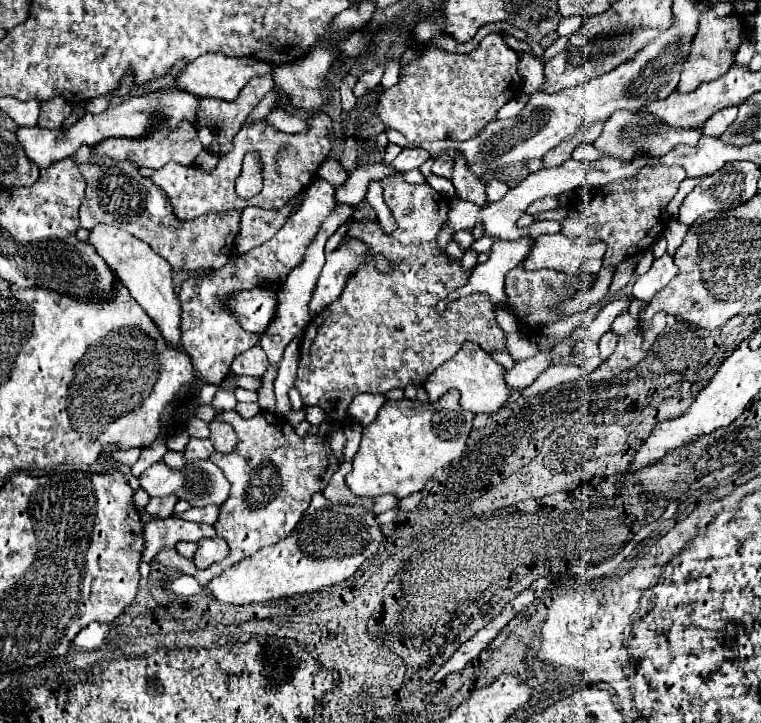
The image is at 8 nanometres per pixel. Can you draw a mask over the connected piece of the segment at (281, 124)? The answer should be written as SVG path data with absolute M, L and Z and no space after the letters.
M272 109L272 111L268 113L268 121L270 121L270 125L274 125L274 127L278 127L280 131L286 131L286 133L296 133L296 131L304 129L304 125L306 125L300 117L290 115L290 113L286 113L284 109L280 109L280 113L278 113L278 109Z

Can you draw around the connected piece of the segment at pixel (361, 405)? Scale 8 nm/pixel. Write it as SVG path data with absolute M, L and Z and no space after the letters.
M358 393L350 407L348 407L348 415L354 423L360 423L360 425L368 425L376 419L380 407L384 405L384 395L374 395L374 393Z

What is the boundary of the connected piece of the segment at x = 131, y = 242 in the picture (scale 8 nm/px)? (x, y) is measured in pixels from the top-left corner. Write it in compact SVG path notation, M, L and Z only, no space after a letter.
M96 225L90 229L88 243L96 249L96 253L114 269L118 279L128 287L130 295L140 303L144 311L152 315L156 325L160 325L160 331L164 333L164 339L170 341L172 347L180 347L180 301L174 299L174 287L172 287L172 269L168 261L158 257L152 247L134 235L112 227L112 225Z

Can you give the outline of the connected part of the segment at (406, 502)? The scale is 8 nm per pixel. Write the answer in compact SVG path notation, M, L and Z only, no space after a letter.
M414 493L414 495L408 495L408 497L404 497L404 499L400 499L400 503L398 503L398 507L396 507L396 511L412 511L418 503L420 503L420 499L422 499L422 495L420 493Z

